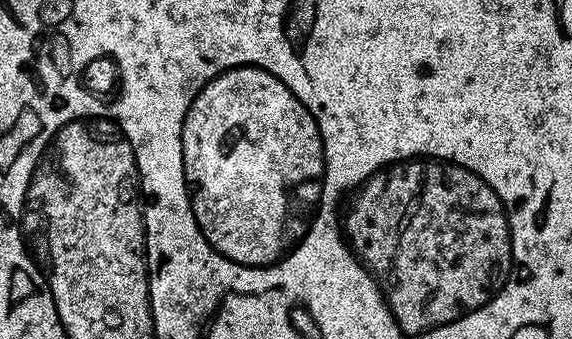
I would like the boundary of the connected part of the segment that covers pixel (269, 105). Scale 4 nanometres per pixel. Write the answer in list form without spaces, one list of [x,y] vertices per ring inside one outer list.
[[[231,63],[231,67],[223,67],[223,71],[215,71],[211,79],[203,79],[199,87],[195,87],[195,95],[187,99],[187,111],[183,111],[183,119],[179,119],[179,175],[185,176],[183,195],[190,207],[196,209],[195,227],[205,233],[219,231],[213,235],[214,246],[221,253],[223,263],[231,263],[231,267],[243,267],[243,271],[276,271],[283,263],[291,263],[295,255],[299,255],[303,243],[315,231],[315,223],[319,223],[319,215],[323,215],[323,199],[327,197],[325,181],[325,157],[323,146],[323,127],[319,127],[319,115],[307,107],[307,99],[291,87],[291,63],[283,63],[283,71],[279,71],[279,63]]]

